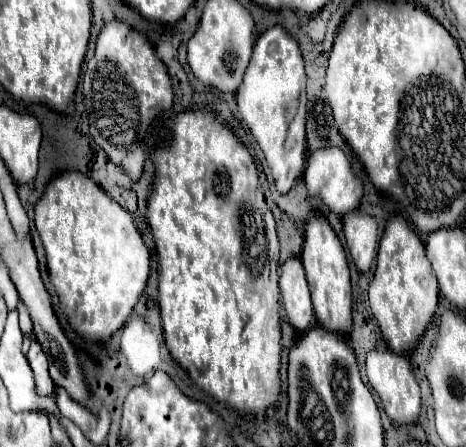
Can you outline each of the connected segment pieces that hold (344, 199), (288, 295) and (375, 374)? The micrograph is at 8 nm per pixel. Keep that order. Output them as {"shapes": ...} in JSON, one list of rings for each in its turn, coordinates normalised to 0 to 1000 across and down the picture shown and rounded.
{"shapes":[[[[695,329],[695,333],[670,338],[670,342],[661,347],[661,360],[657,360],[652,405],[657,405],[661,432],[691,441],[691,450],[695,450],[717,477],[725,477],[725,481],[738,481],[738,477],[751,477],[751,472],[768,468],[773,445],[777,445],[777,432],[781,432],[777,405],[760,391],[751,360],[742,356],[738,338],[725,333],[725,329]]],[[[627,575],[605,593],[601,655],[618,718],[639,740],[657,740],[674,723],[674,687],[665,673],[665,647],[652,620],[644,575]]],[[[798,781],[785,799],[785,839],[790,852],[798,861],[798,870],[815,884],[824,919],[833,924],[833,933],[854,946],[854,951],[876,951],[876,946],[893,946],[897,928],[901,928],[901,866],[893,857],[893,843],[884,834],[884,817],[876,794],[854,794],[841,790],[837,781]]]]}

